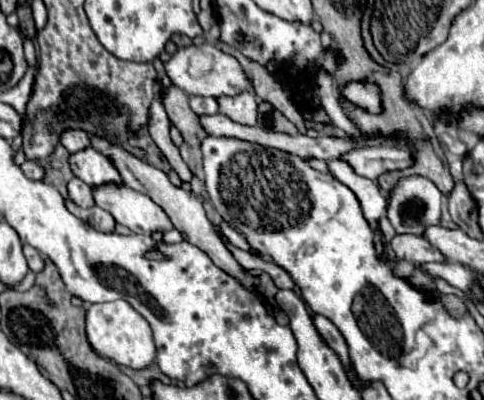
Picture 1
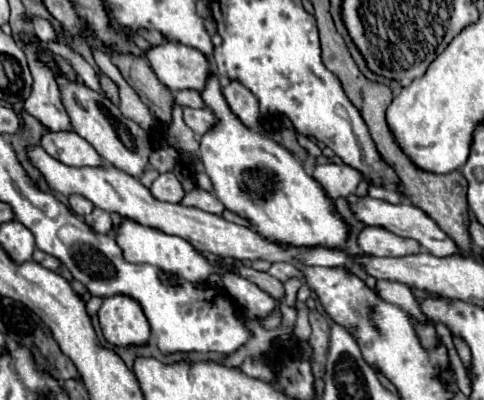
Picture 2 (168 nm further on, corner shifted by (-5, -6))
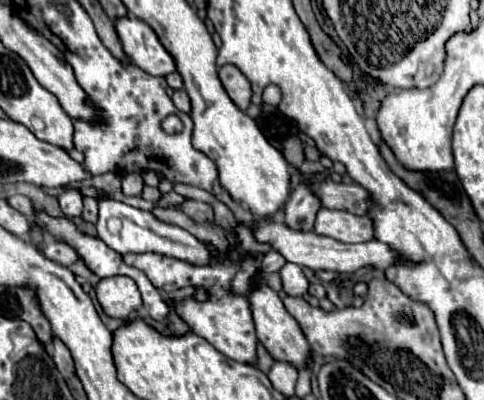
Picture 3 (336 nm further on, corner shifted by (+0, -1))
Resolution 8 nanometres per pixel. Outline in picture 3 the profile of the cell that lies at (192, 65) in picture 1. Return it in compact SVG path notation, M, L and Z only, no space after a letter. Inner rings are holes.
M123 17L115 21L115 29L125 53L139 69L155 77L167 77L177 71L175 59L159 43L159 37L147 23L135 17Z

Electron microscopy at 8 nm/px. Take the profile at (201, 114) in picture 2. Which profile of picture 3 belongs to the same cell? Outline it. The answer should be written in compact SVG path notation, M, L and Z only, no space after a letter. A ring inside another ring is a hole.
M183 89L173 93L173 103L175 103L175 107L177 107L179 111L183 111L183 113L189 113L189 111L191 111L191 101L189 101L189 95L187 95Z

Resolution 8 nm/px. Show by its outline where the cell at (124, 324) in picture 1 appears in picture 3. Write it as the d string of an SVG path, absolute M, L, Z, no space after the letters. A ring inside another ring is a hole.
M107 277L95 287L97 299L105 315L113 319L129 319L143 305L141 293L133 279L129 277Z

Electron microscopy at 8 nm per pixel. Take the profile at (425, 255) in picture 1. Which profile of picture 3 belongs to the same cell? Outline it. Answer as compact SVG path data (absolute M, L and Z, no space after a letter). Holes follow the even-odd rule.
M321 207L315 221L315 233L333 237L341 243L365 243L375 239L373 221L347 211L333 211Z

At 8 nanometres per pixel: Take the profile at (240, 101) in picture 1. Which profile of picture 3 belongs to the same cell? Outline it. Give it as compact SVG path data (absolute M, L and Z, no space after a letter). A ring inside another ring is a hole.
M223 65L219 69L219 79L221 79L227 95L231 97L231 101L241 111L247 111L247 107L251 105L251 85L249 85L247 77L235 65Z

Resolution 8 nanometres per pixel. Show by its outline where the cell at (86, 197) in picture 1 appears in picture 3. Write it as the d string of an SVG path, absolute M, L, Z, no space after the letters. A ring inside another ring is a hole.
M65 189L59 195L59 205L67 217L79 217L83 211L83 195L77 189Z

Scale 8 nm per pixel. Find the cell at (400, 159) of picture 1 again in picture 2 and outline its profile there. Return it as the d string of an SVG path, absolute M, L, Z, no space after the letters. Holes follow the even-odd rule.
M326 162L326 164L316 166L312 176L332 200L336 200L340 196L354 194L358 182L364 180L360 176L360 172L356 172L354 168L348 168L346 164L334 164L334 162Z

